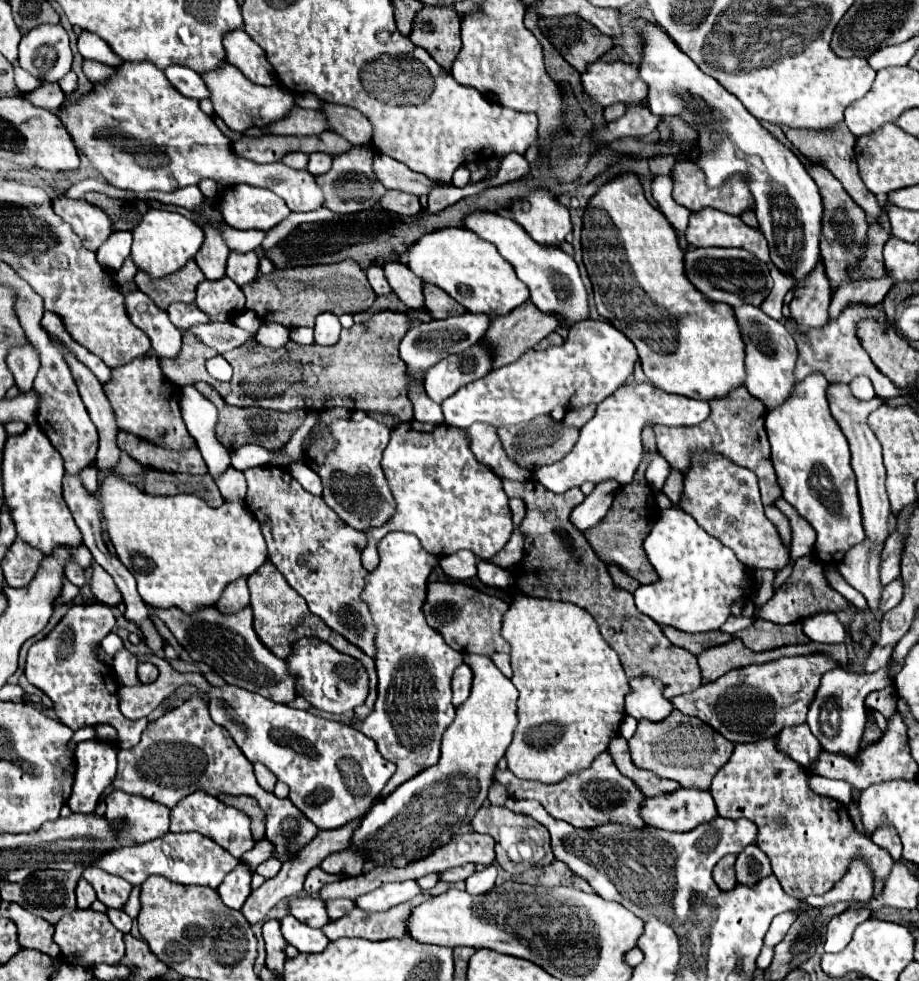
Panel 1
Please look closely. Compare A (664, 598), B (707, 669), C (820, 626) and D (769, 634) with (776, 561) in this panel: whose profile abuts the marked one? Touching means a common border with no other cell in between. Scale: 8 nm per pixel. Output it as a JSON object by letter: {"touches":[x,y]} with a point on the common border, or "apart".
{"A":{"touches":[713,536]},"B":"apart","C":"apart","D":"apart"}

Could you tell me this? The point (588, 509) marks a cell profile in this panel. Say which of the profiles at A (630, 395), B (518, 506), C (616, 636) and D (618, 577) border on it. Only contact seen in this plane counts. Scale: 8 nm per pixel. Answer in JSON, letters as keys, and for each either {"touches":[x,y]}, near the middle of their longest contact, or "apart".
{"A":{"touches":[609,480]},"B":"apart","C":{"touches":[570,514]},"D":"apart"}

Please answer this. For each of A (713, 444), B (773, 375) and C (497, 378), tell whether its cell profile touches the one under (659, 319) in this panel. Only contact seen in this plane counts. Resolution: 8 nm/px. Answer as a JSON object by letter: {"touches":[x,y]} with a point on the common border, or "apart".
{"A":{"touches":[726,395]},"B":{"touches":[744,344]},"C":{"touches":[625,335]}}

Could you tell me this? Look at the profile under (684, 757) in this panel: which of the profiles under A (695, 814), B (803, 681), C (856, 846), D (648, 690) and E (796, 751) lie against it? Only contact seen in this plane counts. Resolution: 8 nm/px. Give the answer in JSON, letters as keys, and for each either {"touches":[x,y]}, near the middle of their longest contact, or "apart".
{"A":{"touches":[694,786]},"B":{"touches":[707,723]},"C":{"touches":[721,766]},"D":{"touches":[657,720]},"E":"apart"}

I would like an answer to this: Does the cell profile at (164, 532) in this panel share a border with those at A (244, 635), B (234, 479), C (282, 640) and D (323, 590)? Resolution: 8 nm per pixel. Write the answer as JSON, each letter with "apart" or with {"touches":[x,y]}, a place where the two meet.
{"A":{"touches":[183,610]},"B":{"touches":[233,501]},"C":{"touches":[256,569]},"D":{"touches":[260,527]}}

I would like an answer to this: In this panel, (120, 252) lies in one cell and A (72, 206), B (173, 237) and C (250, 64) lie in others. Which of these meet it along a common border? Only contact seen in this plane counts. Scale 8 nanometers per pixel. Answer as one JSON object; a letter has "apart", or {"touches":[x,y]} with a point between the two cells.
{"A":{"touches":[104,241]},"B":{"touches":[131,243]},"C":"apart"}

